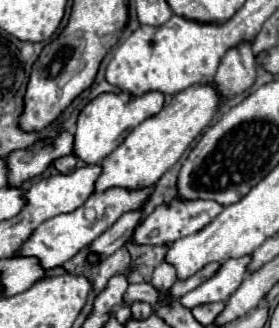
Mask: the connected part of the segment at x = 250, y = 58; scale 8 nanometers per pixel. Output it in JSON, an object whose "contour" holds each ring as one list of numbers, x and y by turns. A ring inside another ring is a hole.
{"contour":[[244,42,224,54,214,76,214,84,222,94,222,100,228,100,230,96,250,88,256,76,256,62,250,42]]}

